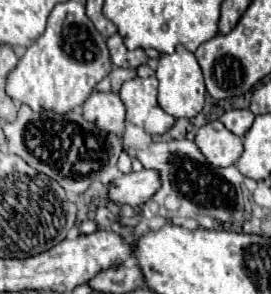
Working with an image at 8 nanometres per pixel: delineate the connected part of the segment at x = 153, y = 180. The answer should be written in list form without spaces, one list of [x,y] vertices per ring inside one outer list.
[[[142,169],[138,173],[126,173],[116,179],[116,185],[110,187],[110,199],[120,205],[144,205],[160,189],[160,171]]]

